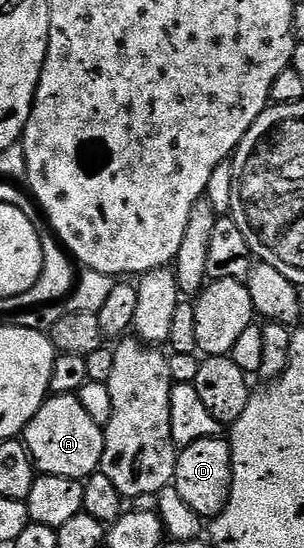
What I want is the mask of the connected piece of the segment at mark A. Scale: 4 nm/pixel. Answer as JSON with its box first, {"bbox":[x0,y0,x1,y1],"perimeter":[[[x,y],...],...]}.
{"bbox":[24,395,106,481],"perimeter":[[[51,395],[40,406],[38,413],[30,419],[24,433],[24,443],[30,456],[34,459],[34,467],[39,473],[48,476],[63,476],[73,480],[85,481],[102,467],[102,455],[106,449],[104,428],[92,420],[91,415],[81,405],[77,395]]]}

